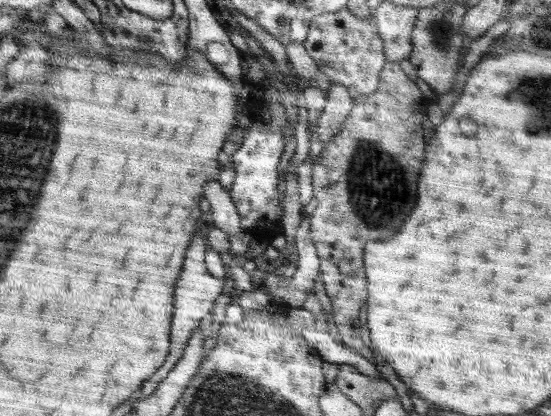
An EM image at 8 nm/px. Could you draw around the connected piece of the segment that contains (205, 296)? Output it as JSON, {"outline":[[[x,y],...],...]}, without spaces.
{"outline":[[[198,232],[196,240],[192,240],[192,248],[188,248],[188,260],[184,260],[184,272],[180,272],[180,284],[176,284],[176,320],[172,320],[171,354],[168,355],[163,367],[142,384],[136,395],[140,399],[150,396],[158,386],[158,383],[166,378],[168,372],[172,371],[176,362],[184,354],[193,330],[199,328],[198,325],[202,318],[208,316],[213,310],[214,300],[221,293],[228,290],[228,285],[225,284],[224,280],[214,278],[208,272],[208,269],[204,268],[204,250],[206,250],[206,246],[204,246],[204,232]]]}

